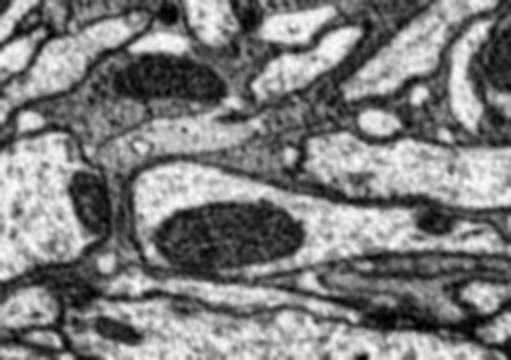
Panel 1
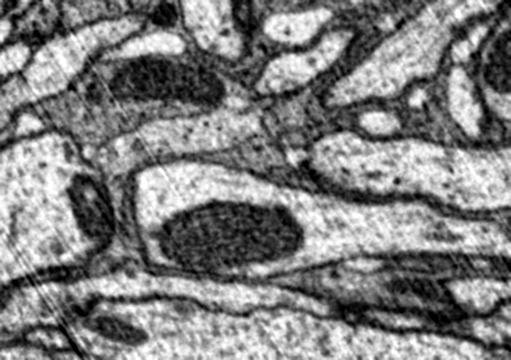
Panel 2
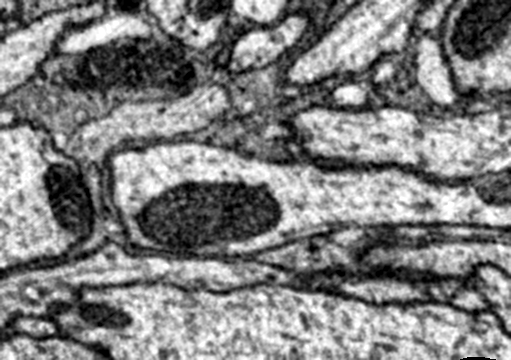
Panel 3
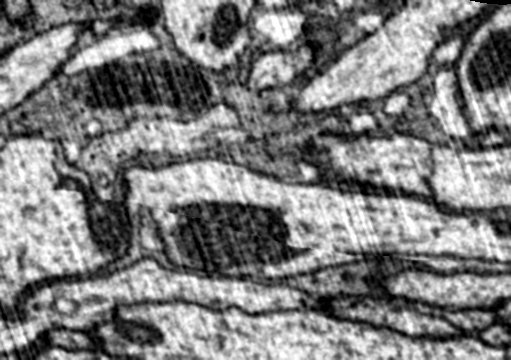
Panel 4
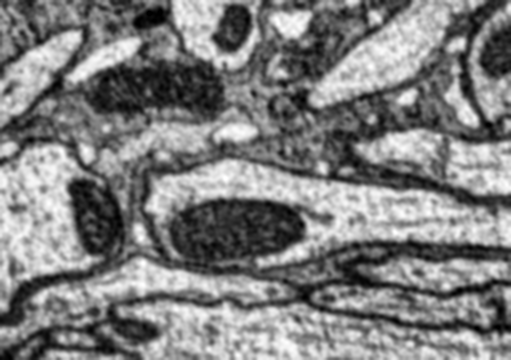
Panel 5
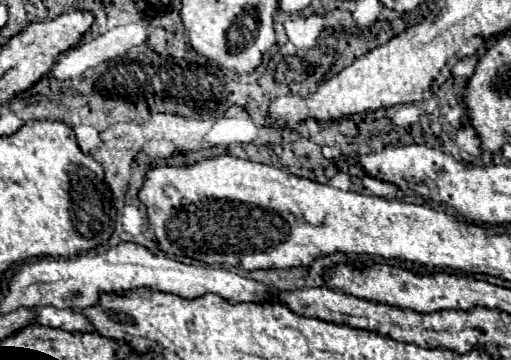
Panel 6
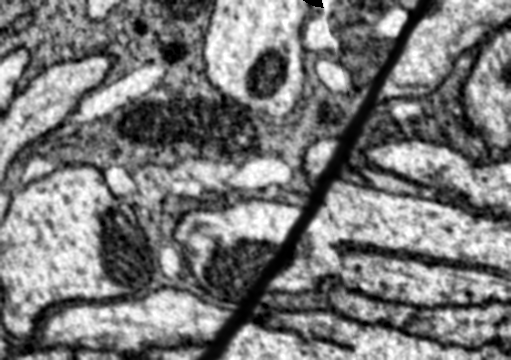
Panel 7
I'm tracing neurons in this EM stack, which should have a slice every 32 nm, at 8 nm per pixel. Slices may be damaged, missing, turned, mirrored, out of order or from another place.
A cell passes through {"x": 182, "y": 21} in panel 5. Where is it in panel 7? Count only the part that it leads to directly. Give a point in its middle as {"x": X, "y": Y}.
{"x": 254, "y": 42}

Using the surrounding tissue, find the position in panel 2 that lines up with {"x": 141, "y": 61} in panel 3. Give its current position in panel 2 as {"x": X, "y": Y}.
{"x": 171, "y": 78}

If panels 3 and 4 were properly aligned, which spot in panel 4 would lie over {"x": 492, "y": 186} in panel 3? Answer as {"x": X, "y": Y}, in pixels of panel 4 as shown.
{"x": 501, "y": 219}

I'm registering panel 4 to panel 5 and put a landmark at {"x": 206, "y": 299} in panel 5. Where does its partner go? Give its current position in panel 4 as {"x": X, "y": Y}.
{"x": 214, "y": 305}

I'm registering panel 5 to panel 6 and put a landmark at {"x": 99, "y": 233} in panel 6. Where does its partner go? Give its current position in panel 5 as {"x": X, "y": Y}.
{"x": 109, "y": 248}

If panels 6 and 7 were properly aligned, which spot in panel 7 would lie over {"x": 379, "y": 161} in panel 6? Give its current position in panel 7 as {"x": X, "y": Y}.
{"x": 381, "y": 152}

